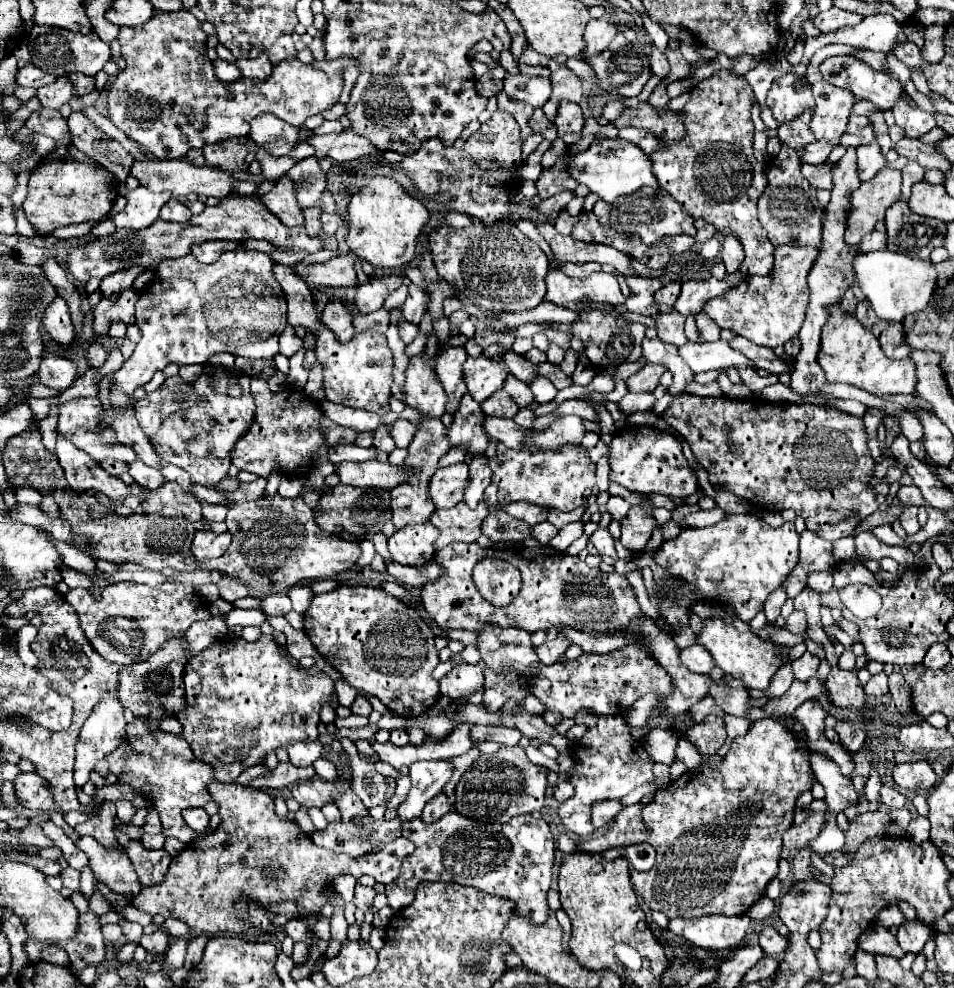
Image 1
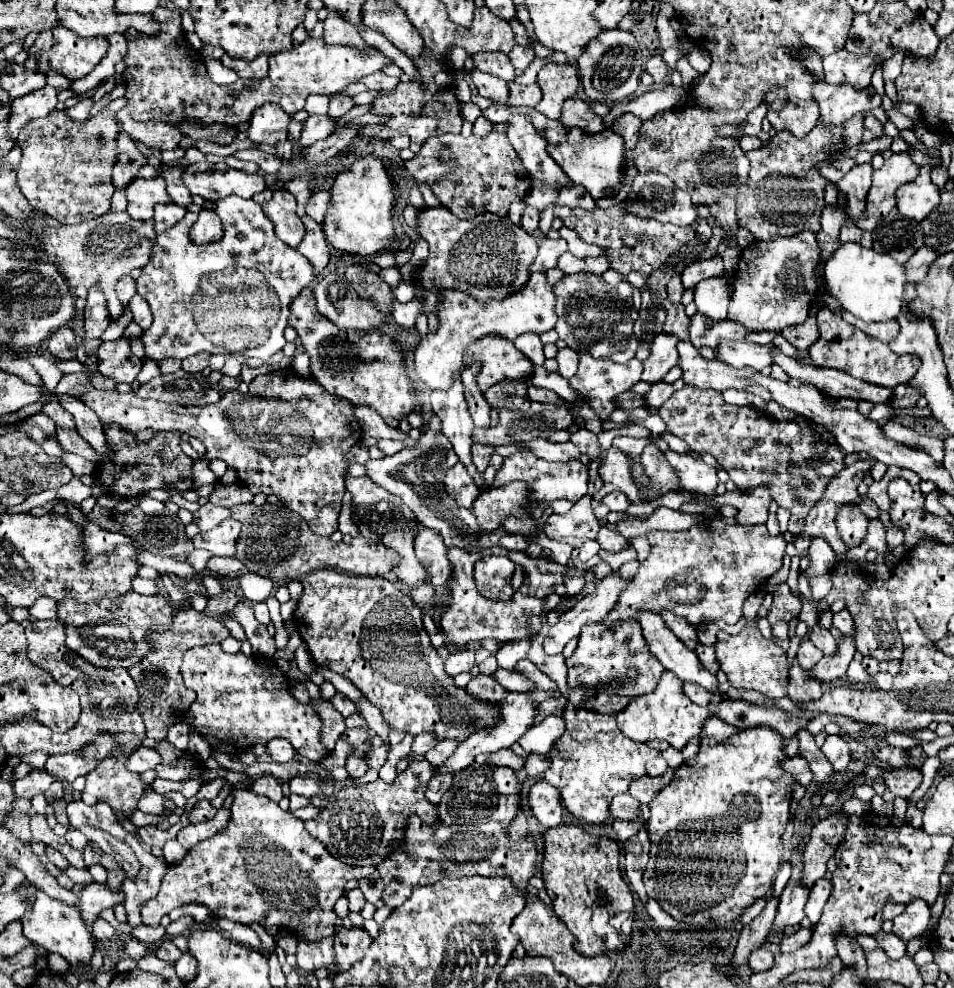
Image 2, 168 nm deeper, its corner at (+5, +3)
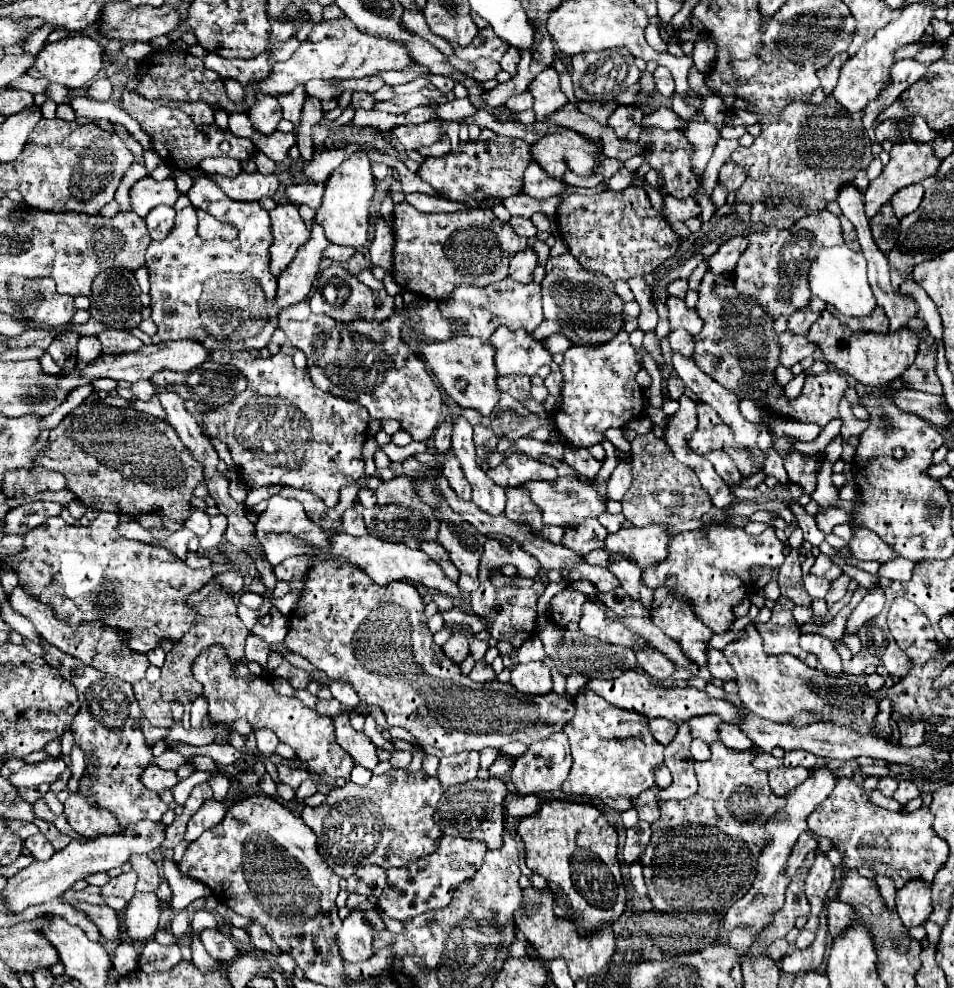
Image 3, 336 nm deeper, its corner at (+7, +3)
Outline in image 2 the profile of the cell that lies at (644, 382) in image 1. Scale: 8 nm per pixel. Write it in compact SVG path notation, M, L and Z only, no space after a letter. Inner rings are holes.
M658 333L654 337L650 357L644 361L642 381L644 383L658 383L662 377L678 363L678 351L676 351L678 337L668 333Z

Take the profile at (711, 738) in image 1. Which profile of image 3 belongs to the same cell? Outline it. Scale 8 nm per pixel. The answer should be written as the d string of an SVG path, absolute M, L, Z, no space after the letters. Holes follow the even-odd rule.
M720 723L720 737L722 737L722 743L730 749L738 749L738 751L754 749L754 743L738 729L736 723Z

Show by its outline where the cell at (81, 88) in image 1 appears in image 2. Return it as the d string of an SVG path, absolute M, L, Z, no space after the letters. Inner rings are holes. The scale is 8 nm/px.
M46 73L46 81L48 81L48 85L56 87L56 91L68 89L68 87L72 85L72 81L70 81L70 79L66 79L66 77L58 75L58 73Z

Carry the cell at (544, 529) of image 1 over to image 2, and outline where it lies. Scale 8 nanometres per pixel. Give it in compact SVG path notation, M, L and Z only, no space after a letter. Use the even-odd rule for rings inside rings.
M584 497L568 513L548 515L548 519L544 521L546 535L554 541L568 543L572 547L580 547L584 541L596 539L600 525L590 507L590 501L590 497Z

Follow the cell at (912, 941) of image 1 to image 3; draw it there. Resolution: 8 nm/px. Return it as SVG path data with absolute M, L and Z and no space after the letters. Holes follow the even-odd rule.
M912 879L896 893L896 911L904 927L916 927L932 913L932 885L924 879Z

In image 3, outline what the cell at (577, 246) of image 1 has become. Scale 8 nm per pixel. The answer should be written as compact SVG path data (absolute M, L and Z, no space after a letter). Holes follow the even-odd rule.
M532 249L520 251L510 259L510 269L508 269L508 277L520 283L530 283L532 281L532 271L536 267L536 253Z

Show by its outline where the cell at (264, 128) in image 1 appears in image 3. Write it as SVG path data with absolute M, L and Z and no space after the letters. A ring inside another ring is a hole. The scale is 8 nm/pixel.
M256 95L256 103L252 103L252 111L248 111L250 123L256 131L270 135L282 119L282 109L272 95Z

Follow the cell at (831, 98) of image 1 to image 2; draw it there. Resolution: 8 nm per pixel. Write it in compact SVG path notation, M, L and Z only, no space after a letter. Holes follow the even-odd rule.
M814 81L814 101L820 107L820 121L828 125L842 125L856 113L872 111L880 107L882 99L876 91L854 91L848 84L831 85L826 81Z

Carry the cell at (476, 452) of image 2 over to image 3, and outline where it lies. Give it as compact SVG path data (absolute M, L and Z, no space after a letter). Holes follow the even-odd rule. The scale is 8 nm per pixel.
M478 423L474 425L474 443L476 445L486 445L486 447L496 447L498 445L498 437L492 435L492 429Z

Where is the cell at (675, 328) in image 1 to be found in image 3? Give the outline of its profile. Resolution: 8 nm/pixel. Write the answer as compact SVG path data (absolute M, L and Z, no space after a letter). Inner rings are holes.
M668 297L666 305L670 309L670 317L668 319L670 319L670 327L672 329L680 329L682 327L682 329L690 331L692 335L700 333L704 321L698 317L696 309L686 307L684 299L680 299L680 297Z

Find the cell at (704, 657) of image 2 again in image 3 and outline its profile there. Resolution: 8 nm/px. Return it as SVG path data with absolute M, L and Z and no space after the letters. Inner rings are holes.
M718 649L708 651L708 671L720 679L720 681L734 681L736 673L732 671L732 665L726 661L724 653Z

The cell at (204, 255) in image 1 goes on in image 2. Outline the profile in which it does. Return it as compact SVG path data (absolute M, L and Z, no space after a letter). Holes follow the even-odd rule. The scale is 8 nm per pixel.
M202 209L198 221L190 229L190 241L194 245L210 245L222 239L222 223L216 213Z

